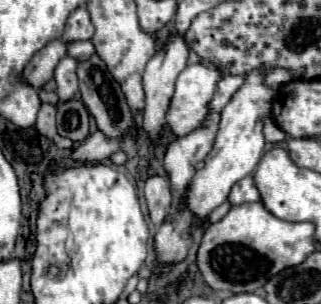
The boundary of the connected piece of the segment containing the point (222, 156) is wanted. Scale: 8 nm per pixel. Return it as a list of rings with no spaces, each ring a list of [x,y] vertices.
[[[255,69],[253,73],[245,75],[245,85],[235,93],[235,97],[221,111],[219,131],[215,135],[215,143],[211,151],[205,157],[203,169],[193,175],[193,181],[189,183],[187,191],[181,195],[181,205],[187,207],[201,221],[205,221],[211,215],[211,211],[227,199],[231,187],[237,181],[241,181],[243,177],[255,171],[263,155],[263,147],[265,147],[265,139],[261,131],[263,117],[265,117],[265,109],[271,109],[271,99],[273,99],[273,91],[263,83],[267,73],[269,71]]]

